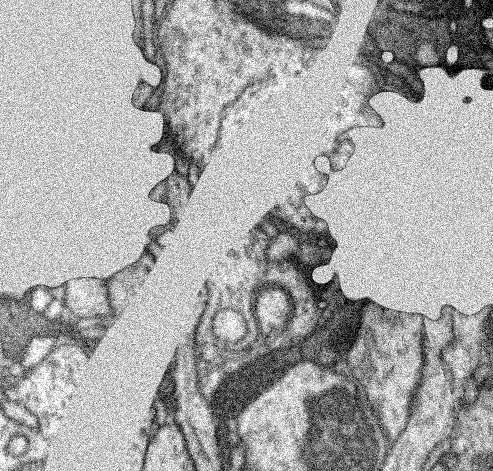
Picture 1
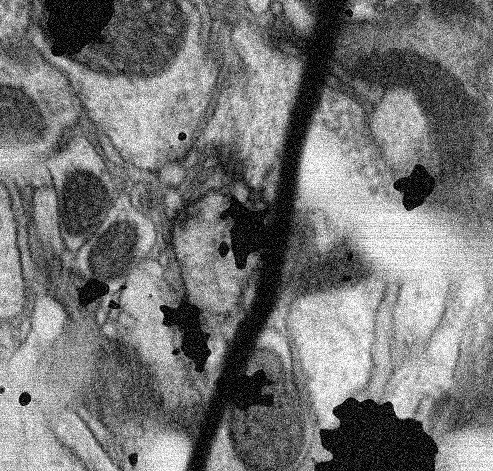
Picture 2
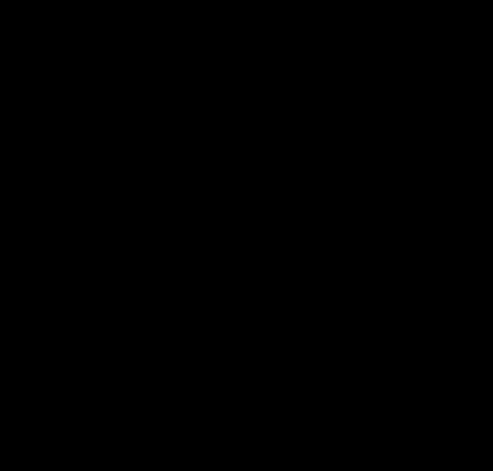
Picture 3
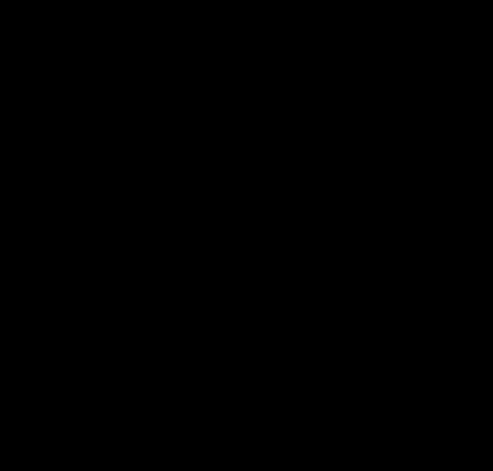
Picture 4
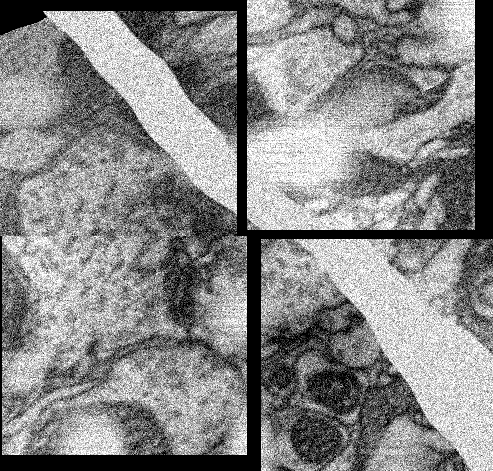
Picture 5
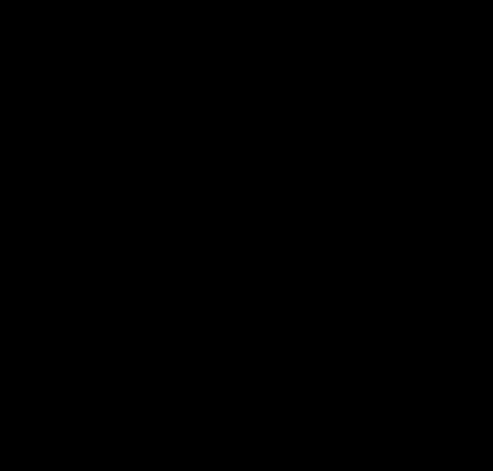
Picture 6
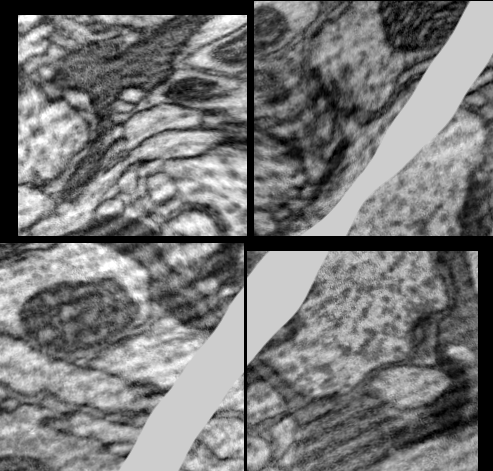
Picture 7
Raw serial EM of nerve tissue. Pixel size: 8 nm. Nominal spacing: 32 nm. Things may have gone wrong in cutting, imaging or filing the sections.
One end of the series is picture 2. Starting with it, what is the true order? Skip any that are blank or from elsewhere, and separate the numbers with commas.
2, 5, 7, 1

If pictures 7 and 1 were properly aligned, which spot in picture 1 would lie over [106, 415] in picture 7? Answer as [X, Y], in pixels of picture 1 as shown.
[447, 438]

